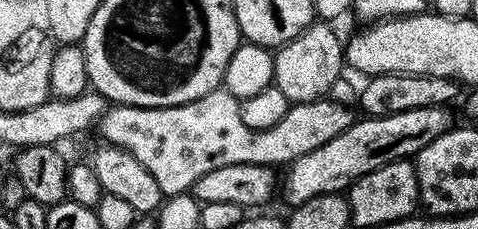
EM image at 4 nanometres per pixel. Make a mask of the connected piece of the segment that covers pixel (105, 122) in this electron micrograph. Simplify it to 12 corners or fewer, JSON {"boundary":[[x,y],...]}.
{"boundary":[[220,86],[188,104],[115,104],[97,123],[161,186],[220,166],[289,166],[355,123],[329,98],[252,130]]}

